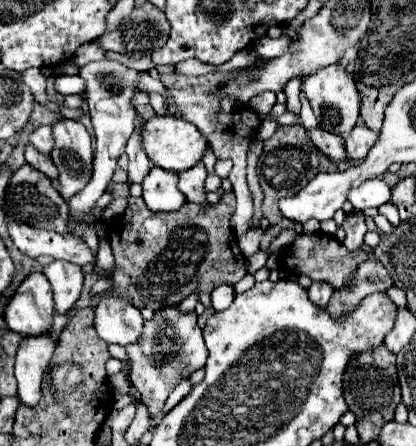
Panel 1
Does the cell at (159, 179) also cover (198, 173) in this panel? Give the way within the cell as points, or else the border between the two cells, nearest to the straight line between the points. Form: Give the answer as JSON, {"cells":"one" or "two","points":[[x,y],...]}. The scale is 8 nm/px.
{"cells":"two","points":[[178,173],[178,187],[179,190],[186,196],[186,201]]}

